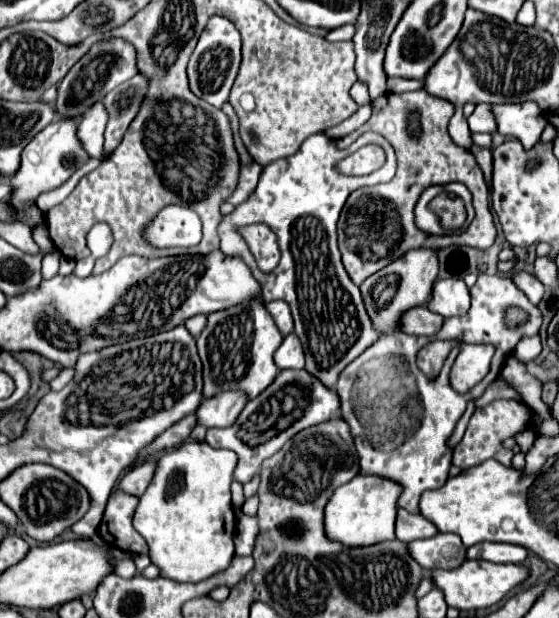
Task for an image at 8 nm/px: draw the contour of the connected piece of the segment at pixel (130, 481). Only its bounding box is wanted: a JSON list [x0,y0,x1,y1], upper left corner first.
[117,460,155,496]

